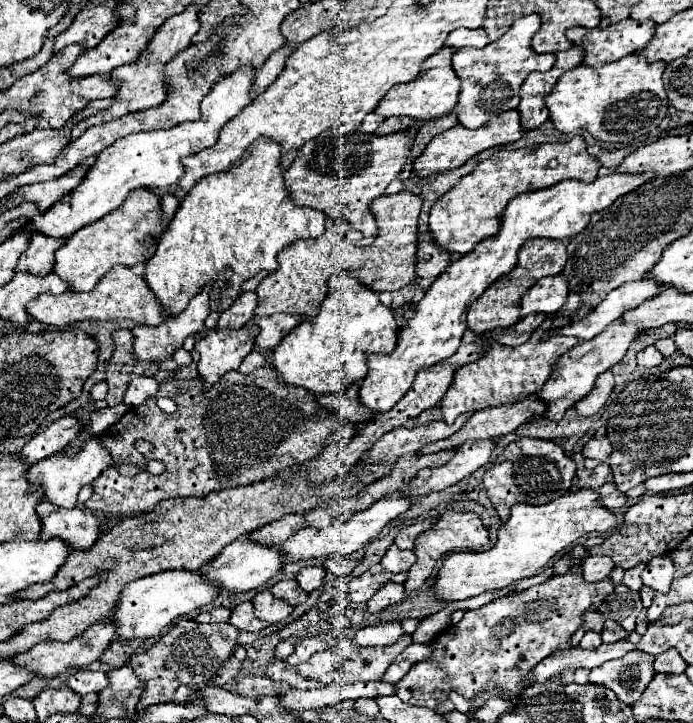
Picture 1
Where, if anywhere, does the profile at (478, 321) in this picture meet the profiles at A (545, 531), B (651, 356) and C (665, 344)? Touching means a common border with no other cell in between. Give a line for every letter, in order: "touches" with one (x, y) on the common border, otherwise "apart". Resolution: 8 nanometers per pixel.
A: apart
B: apart
C: apart

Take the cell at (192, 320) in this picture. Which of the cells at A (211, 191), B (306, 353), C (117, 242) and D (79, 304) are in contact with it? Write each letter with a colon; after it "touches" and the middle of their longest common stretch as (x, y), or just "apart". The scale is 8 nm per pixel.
A: touches (194, 296)
B: apart
C: apart
D: touches (153, 325)

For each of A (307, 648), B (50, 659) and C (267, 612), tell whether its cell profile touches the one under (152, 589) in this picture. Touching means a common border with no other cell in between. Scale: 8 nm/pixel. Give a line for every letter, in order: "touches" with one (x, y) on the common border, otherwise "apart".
A: apart
B: touches (114, 625)
C: apart

